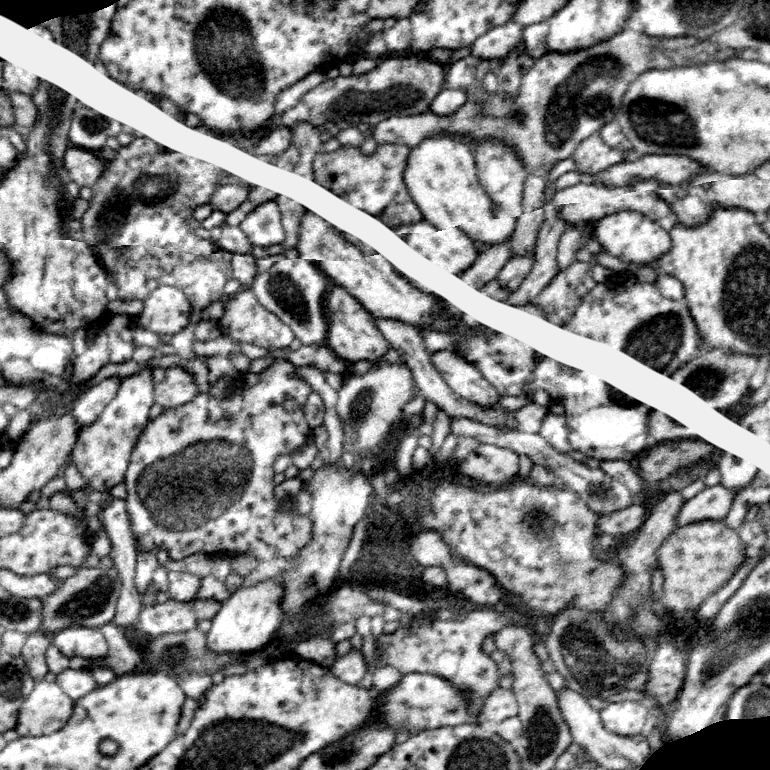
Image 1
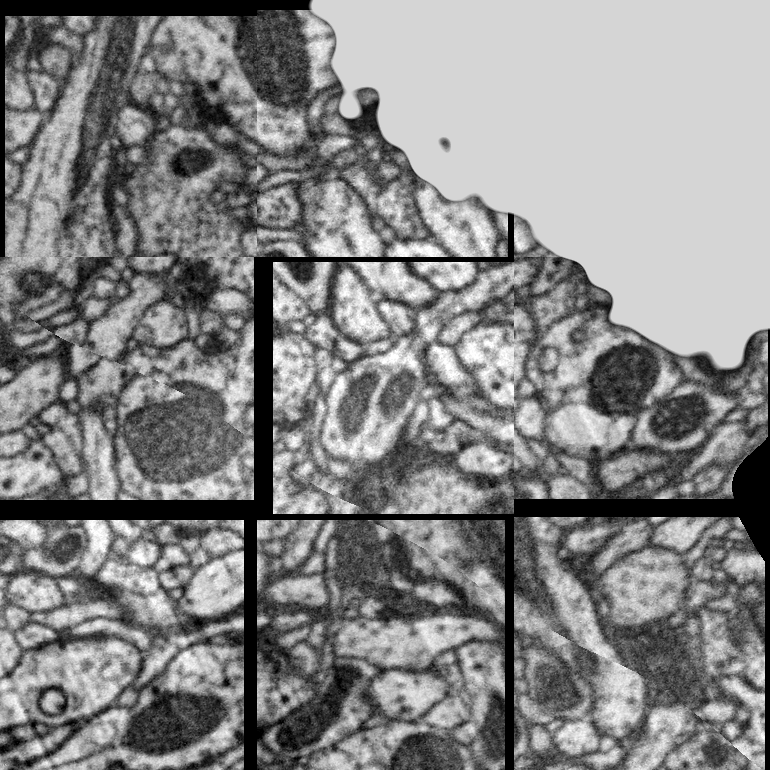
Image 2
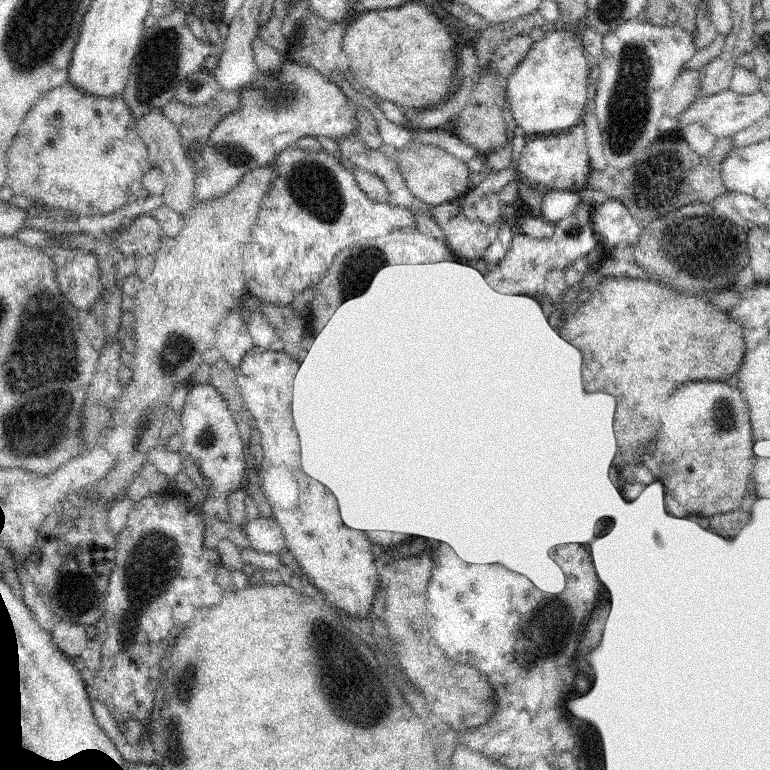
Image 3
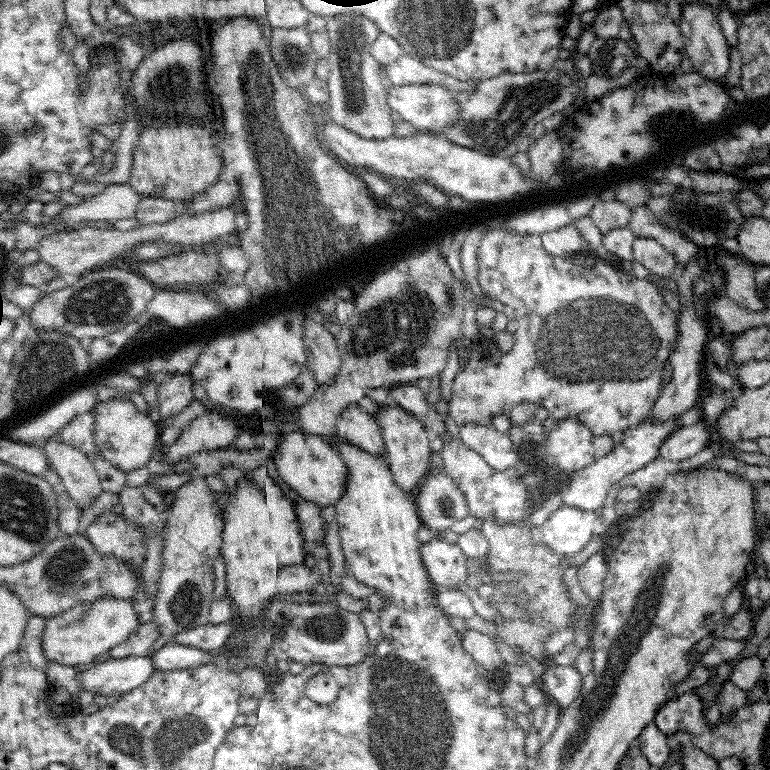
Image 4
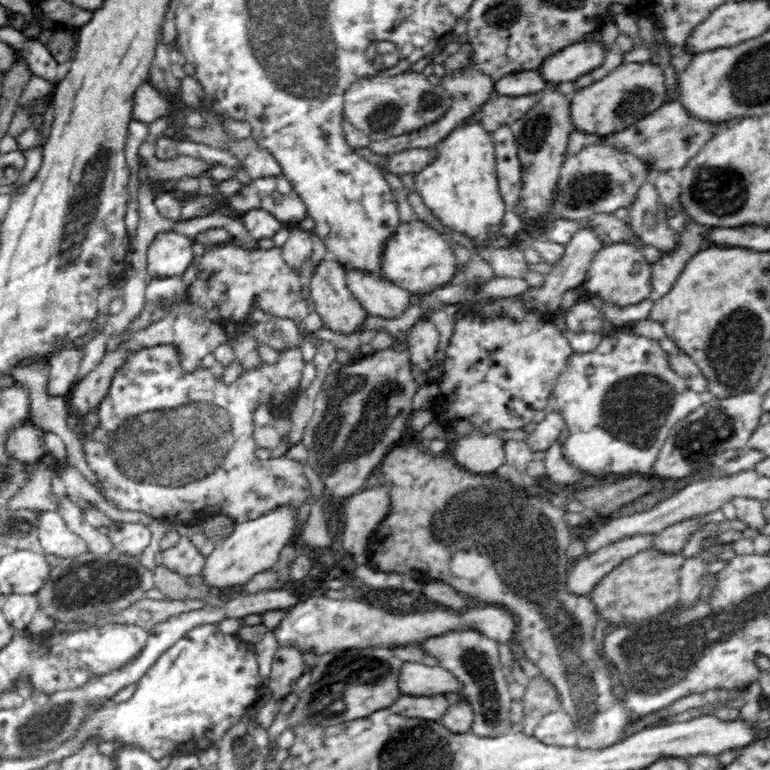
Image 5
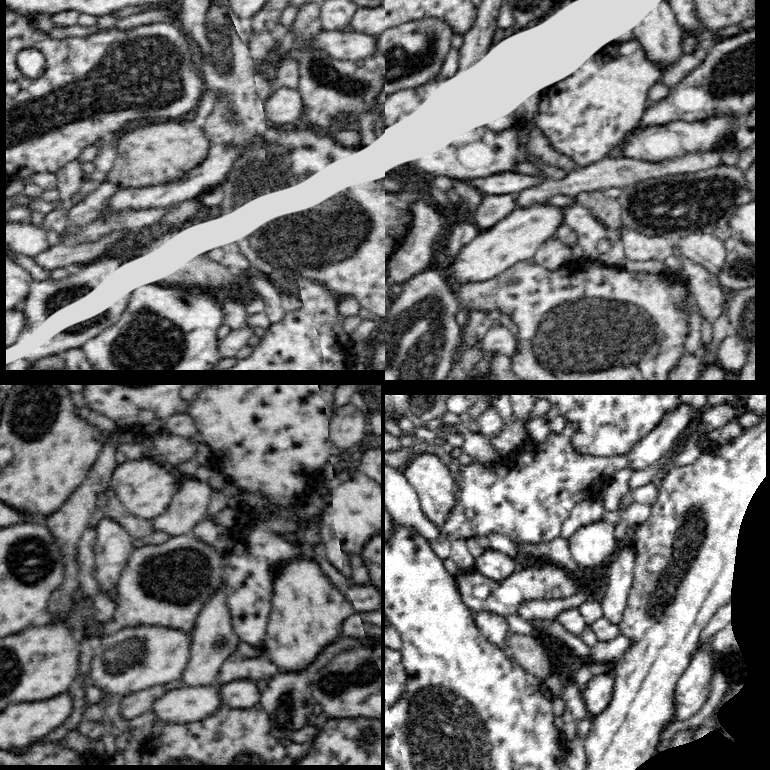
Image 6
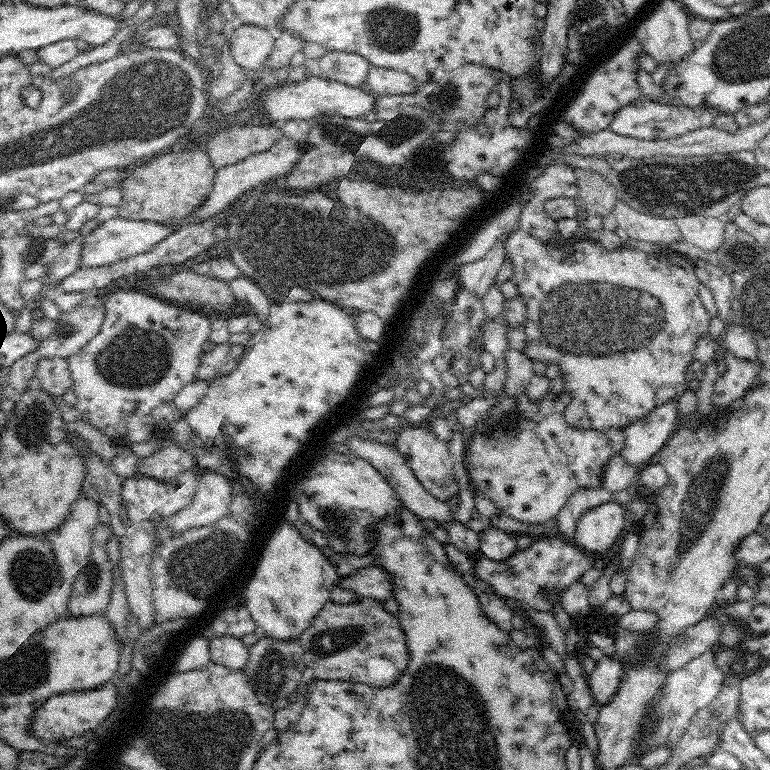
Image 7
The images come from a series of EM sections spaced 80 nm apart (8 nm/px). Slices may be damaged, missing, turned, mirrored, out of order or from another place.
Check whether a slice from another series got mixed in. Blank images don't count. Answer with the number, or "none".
3

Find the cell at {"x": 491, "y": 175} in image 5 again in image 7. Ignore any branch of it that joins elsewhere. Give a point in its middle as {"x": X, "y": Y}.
{"x": 294, "y": 576}

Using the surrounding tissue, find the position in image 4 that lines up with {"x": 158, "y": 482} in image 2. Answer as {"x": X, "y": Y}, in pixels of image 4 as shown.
{"x": 630, "y": 304}

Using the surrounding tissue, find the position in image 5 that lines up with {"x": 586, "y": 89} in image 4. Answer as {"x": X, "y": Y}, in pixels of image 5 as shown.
{"x": 258, "y": 727}

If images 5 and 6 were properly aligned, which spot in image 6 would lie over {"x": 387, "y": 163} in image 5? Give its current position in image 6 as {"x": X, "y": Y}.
{"x": 365, "y": 600}

